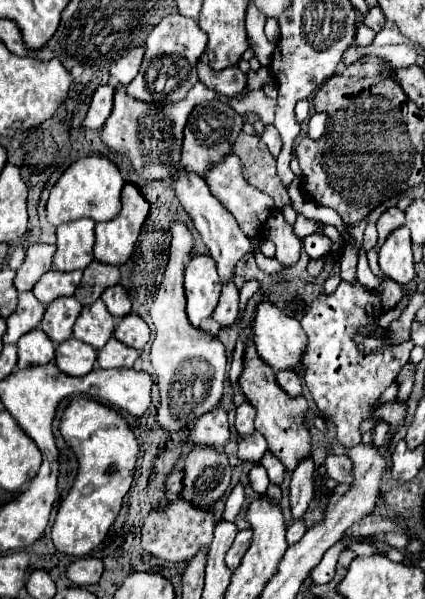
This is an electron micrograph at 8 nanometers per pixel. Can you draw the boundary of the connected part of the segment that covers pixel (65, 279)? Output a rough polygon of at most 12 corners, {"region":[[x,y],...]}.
{"region":[[50,269],[32,293],[48,305],[74,295],[82,271]]}

